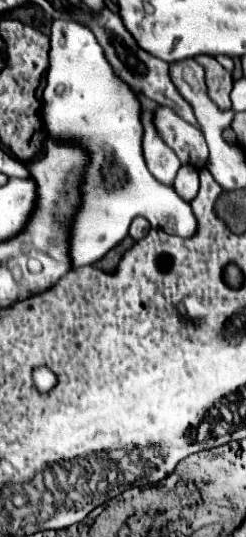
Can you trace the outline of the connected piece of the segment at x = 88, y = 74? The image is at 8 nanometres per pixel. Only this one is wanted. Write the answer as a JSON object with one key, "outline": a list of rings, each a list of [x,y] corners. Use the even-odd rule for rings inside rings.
{"outline":[[[55,21],[51,29],[51,67],[43,93],[43,121],[53,137],[77,141],[91,153],[91,165],[83,187],[83,205],[77,211],[71,231],[73,267],[99,261],[127,237],[135,217],[145,217],[151,227],[163,229],[165,233],[191,237],[197,229],[191,205],[183,201],[173,187],[153,179],[145,167],[141,153],[141,107],[131,87],[113,73],[101,45],[89,29],[75,21]]]}

